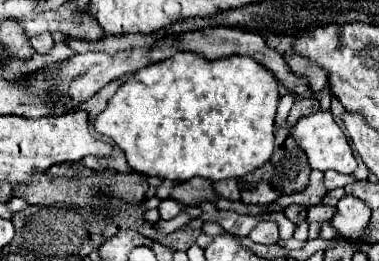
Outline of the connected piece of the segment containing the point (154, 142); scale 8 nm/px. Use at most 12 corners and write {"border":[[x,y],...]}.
{"border":[[253,58],[145,66],[93,128],[131,170],[241,178],[275,148]]}

